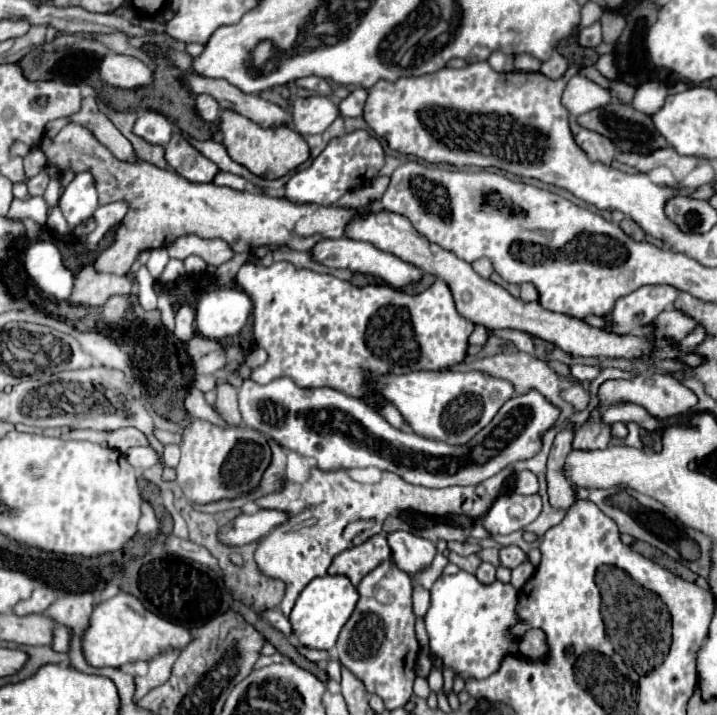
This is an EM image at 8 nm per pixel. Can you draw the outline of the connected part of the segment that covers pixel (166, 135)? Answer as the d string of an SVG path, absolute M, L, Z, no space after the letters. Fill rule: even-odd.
M144 109L138 113L138 121L134 125L134 133L154 145L166 145L170 141L174 125L172 121L154 109Z

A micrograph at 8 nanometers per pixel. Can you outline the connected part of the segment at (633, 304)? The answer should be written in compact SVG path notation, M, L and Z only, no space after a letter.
M644 285L634 293L618 299L614 311L606 315L614 321L614 325L606 329L620 335L636 335L638 327L654 321L664 309L672 307L678 293L680 291L672 285Z

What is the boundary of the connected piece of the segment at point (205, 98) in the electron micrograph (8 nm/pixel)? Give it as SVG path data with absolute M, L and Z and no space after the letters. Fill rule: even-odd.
M198 95L196 97L196 109L200 113L200 117L204 121L216 121L218 119L218 111L220 111L220 105L214 97L210 95Z

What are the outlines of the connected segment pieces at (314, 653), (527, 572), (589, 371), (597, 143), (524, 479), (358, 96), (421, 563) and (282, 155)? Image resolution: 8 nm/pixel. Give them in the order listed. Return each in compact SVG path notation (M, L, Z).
M298 647L297 649L301 655L305 656L307 659L315 663L320 661L326 661L329 657L327 651L309 649L306 647Z
M526 559L520 567L516 567L516 569L512 569L512 585L516 587L516 589L522 589L524 585L526 585L526 581L532 577L532 573L534 573L534 567L530 565L530 561Z
M572 365L572 375L578 381L592 381L600 375L602 367L600 365Z
M574 117L570 119L570 129L574 131L576 143L586 151L586 155L592 161L600 161L600 163L606 163L606 165L612 163L612 159L616 155L616 147L614 147L614 143L610 143L610 139L594 133L594 131L586 131L578 123L574 123Z
M520 471L518 481L516 481L516 491L522 495L532 495L537 493L539 483L536 475L532 471Z
M354 89L348 97L340 101L338 105L342 117L358 117L362 115L362 107L366 101L366 91L364 89Z
M406 531L390 533L388 543L392 549L394 563L408 575L416 575L422 569L430 567L430 563L436 557L436 545L432 541L416 537Z
M224 111L220 117L220 131L228 155L236 163L244 165L250 173L264 179L280 179L310 159L308 143L302 139L302 135L298 135L294 129L286 125L274 129L262 129L258 123L250 121L244 115L238 115L234 111Z

